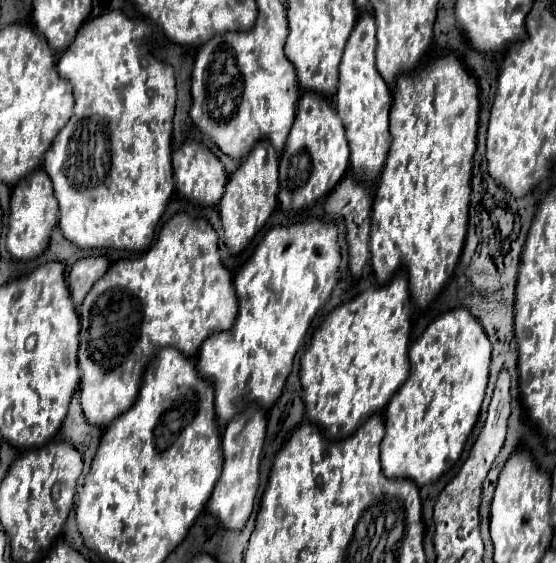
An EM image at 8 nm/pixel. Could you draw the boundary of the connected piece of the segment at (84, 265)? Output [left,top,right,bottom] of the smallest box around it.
[67,256,111,306]

